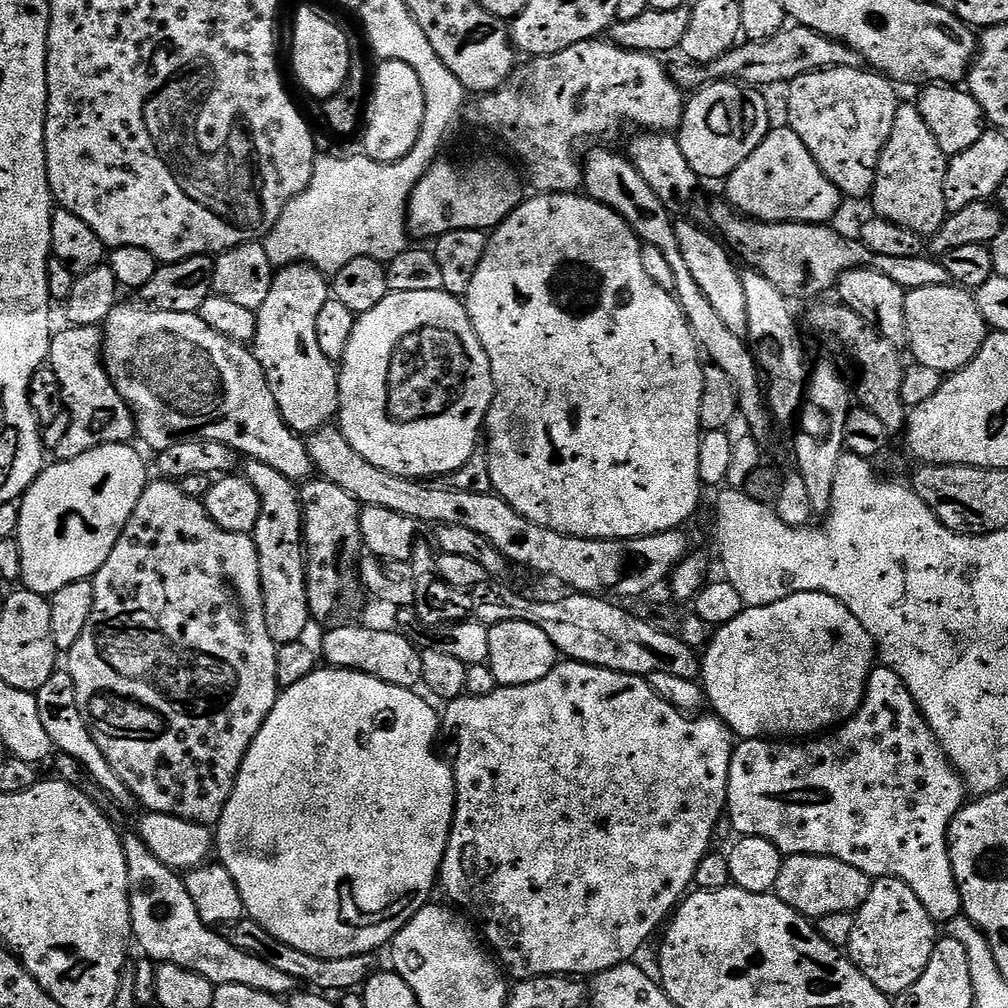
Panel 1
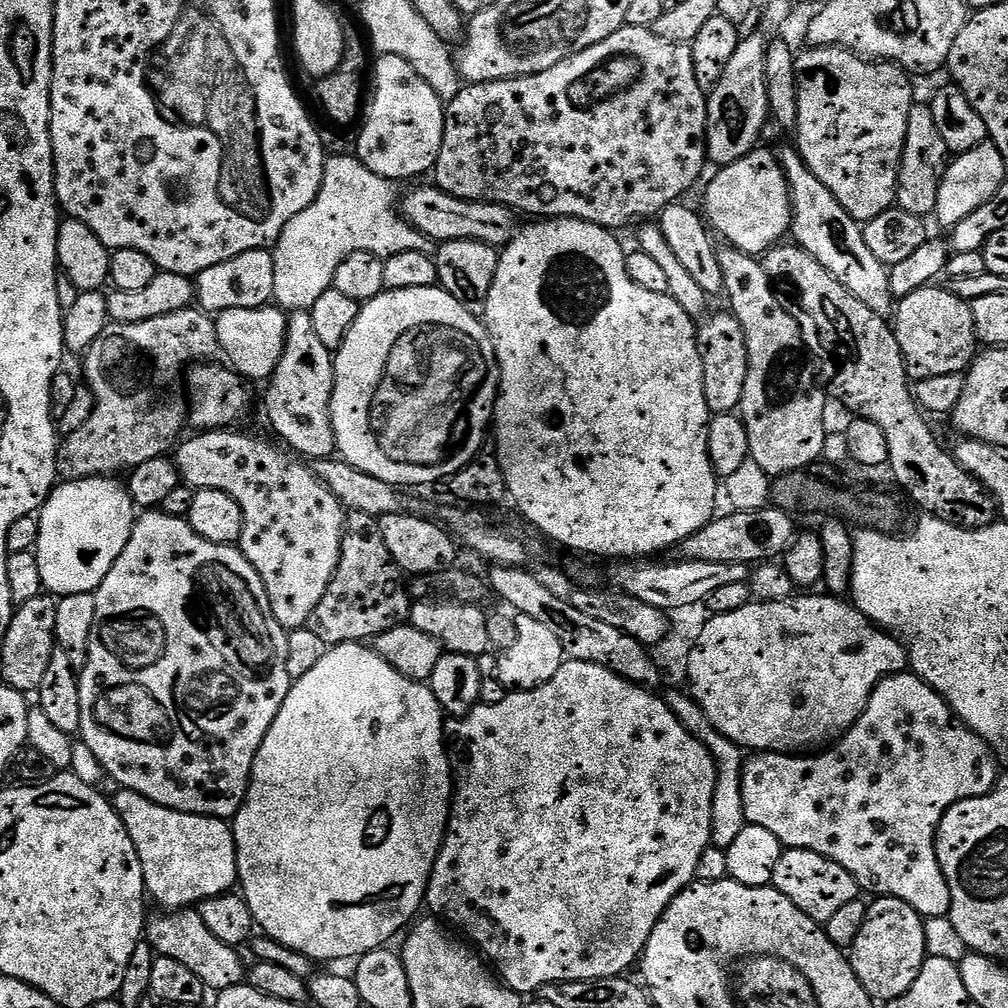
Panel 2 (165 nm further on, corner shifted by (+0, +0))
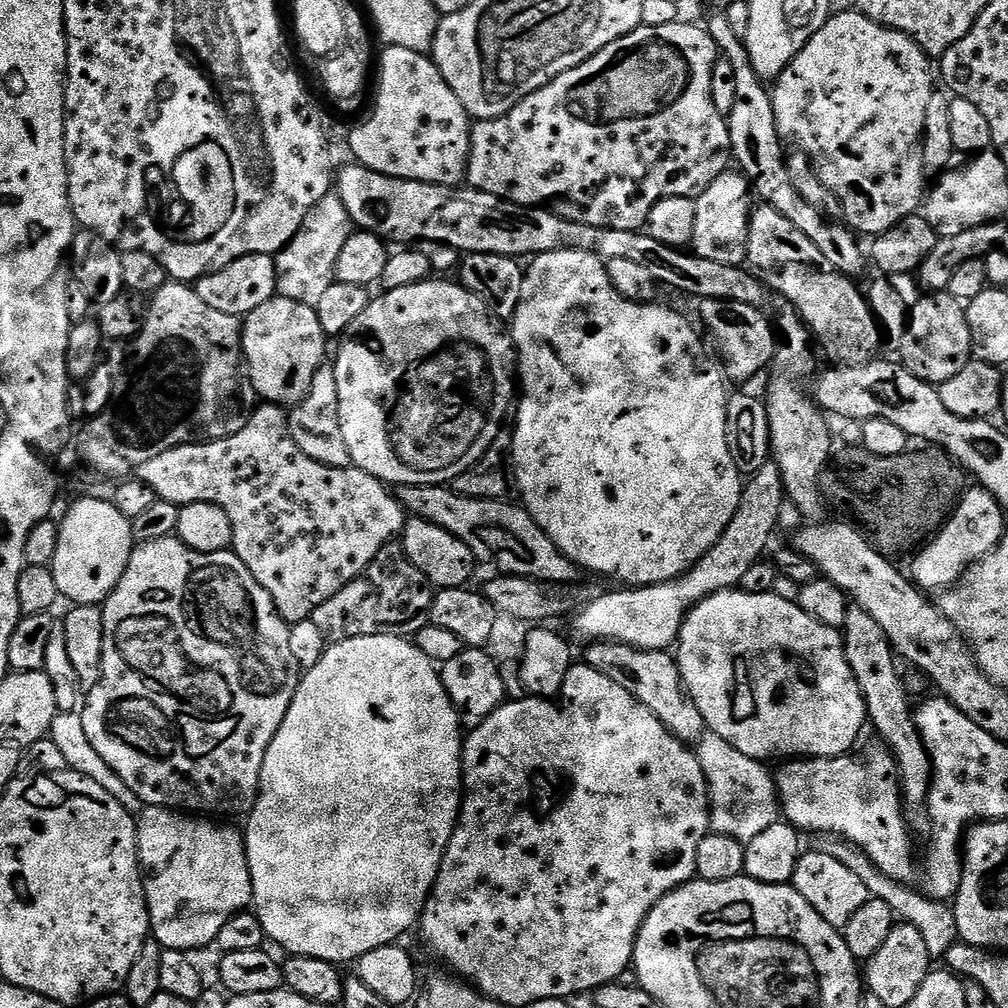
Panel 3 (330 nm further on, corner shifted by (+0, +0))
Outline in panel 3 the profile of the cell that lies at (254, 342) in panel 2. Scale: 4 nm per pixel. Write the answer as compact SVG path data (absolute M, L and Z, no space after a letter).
M279 294L242 320L240 345L244 347L246 375L257 397L270 404L295 406L306 398L314 374L326 362L328 344L315 307Z

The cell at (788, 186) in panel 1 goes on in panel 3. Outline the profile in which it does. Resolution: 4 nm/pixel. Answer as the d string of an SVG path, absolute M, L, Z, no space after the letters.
M729 170L724 172L702 195L695 197L696 217L694 218L694 234L690 245L691 251L702 258L710 258L710 262L722 262L722 266L743 265L748 255L748 218L754 207L753 201L748 201L750 197L750 185L747 178L739 171Z

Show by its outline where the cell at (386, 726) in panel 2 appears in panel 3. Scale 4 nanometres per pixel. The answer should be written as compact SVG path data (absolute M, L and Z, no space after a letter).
M374 634L366 638L350 638L346 642L328 644L318 666L307 669L296 687L290 710L278 726L278 734L266 750L260 775L260 792L246 817L248 829L243 829L244 849L250 866L252 883L251 907L269 941L285 948L288 956L322 958L337 966L351 965L362 954L397 943L403 932L417 927L428 895L436 885L450 838L460 817L460 802L464 794L464 736L460 716L440 681L437 665L417 645L402 636Z

